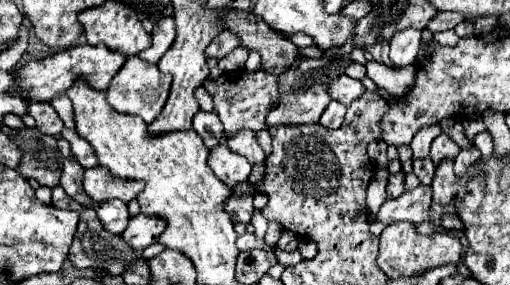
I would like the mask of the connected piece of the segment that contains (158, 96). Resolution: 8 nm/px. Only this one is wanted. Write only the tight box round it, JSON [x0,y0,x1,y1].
[106,56,172,124]

